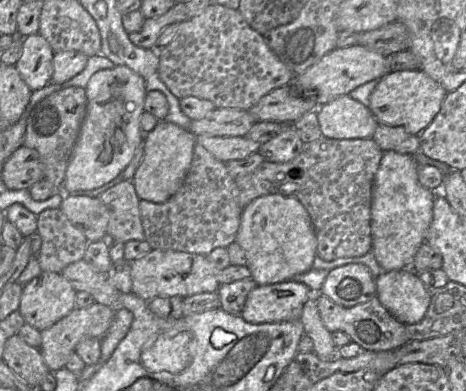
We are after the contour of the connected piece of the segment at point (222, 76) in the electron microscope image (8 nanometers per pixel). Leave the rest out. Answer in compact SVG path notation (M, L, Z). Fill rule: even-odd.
M211 4L200 15L180 22L174 39L158 52L160 78L178 99L194 96L213 102L216 108L249 110L263 96L291 84L294 79L294 73L277 58L263 36L251 28L241 13L220 4Z

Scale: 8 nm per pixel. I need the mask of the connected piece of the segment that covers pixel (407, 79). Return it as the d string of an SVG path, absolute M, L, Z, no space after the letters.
M421 70L388 72L381 77L369 98L368 108L378 124L402 127L420 135L440 111L447 91Z

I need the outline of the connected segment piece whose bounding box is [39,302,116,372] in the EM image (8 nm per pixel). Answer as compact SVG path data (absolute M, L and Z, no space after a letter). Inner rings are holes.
M94 303L87 308L74 308L67 316L48 329L41 331L41 354L52 372L65 368L70 355L75 352L76 345L86 338L102 339L108 332L115 315L115 307Z

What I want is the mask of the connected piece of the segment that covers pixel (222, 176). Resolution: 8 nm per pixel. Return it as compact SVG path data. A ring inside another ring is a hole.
M197 142L189 171L179 190L164 203L140 200L139 210L145 240L153 250L174 250L201 255L207 255L218 247L227 247L235 241L243 211L238 204L235 180L228 173L225 163L217 160Z

